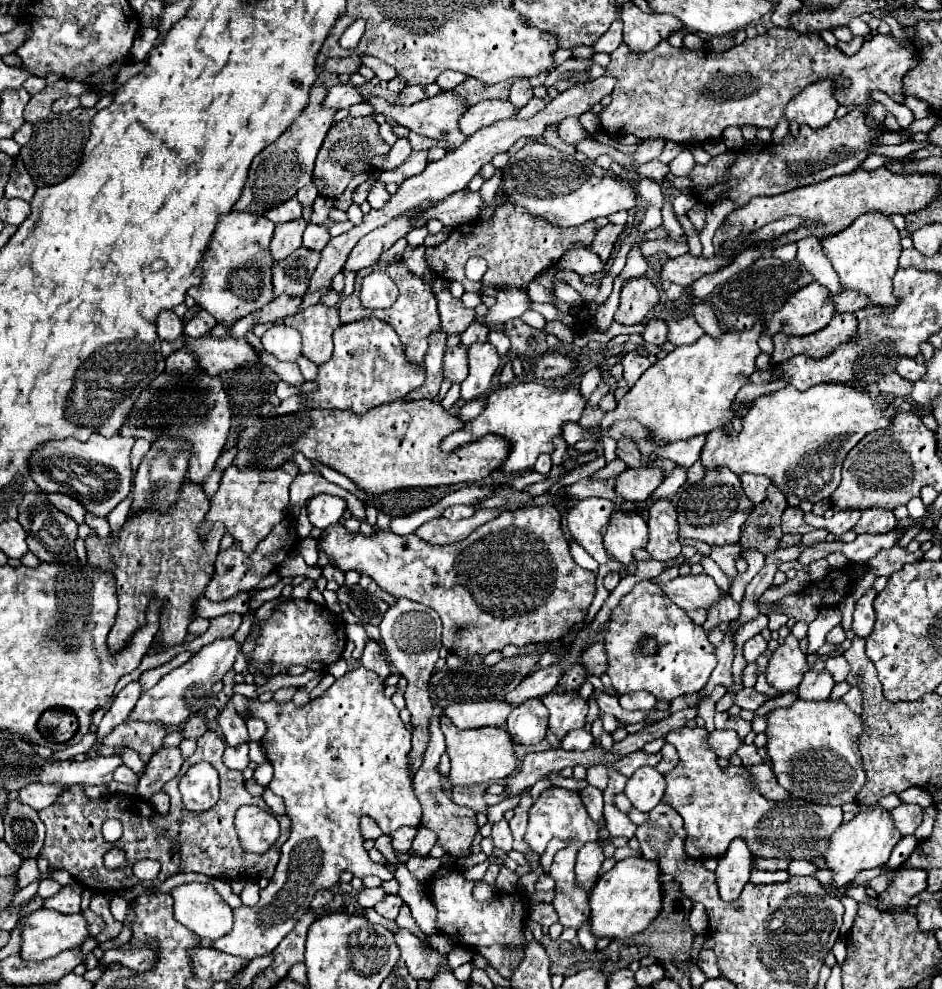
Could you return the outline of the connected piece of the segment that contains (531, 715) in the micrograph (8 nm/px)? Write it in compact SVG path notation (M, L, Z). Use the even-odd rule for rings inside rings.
M532 698L514 708L508 716L508 734L516 744L538 744L548 728L548 712L540 698Z

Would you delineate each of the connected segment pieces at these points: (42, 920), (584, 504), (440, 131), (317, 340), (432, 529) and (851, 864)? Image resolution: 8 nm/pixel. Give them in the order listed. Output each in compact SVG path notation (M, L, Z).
M40 908L24 920L20 956L24 960L46 960L46 958L52 958L64 950L72 950L72 948L82 946L88 938L90 938L88 922L84 920L82 914L60 914L54 910Z
M584 498L568 510L568 528L574 540L598 562L606 564L608 552L602 544L610 516L614 512L636 514L638 502L612 502L604 498Z
M452 90L440 92L438 96L428 98L428 100L422 100L422 102L416 102L412 106L390 104L382 96L366 96L364 102L372 104L374 114L382 114L382 116L394 120L396 124L402 124L402 126L406 126L406 128L410 128L410 130L414 130L414 132L418 132L422 136L428 136L432 140L444 140L444 142L448 142L452 149L447 150L447 153L456 150L466 140L462 136L462 132L458 132L458 116L462 116L462 112L466 110L466 102L462 102L460 96L454 96Z
M314 304L304 312L284 318L286 326L302 334L302 354L314 364L324 364L332 358L332 334L340 326L338 308Z
M520 504L514 506L502 506L502 508L492 508L492 510L476 510L474 518L468 520L458 520L458 522L450 522L446 518L436 518L432 522L422 524L414 534L430 544L454 544L464 540L472 530L476 530L480 524L484 524L486 520L492 520L494 516L498 516L498 512L506 510L506 508L516 508Z
M872 808L872 810L862 810L858 812L850 822L844 822L838 832L834 834L834 840L830 840L830 848L826 850L826 866L834 872L832 884L836 888L842 888L844 884L852 882L854 876L864 870L864 868L878 868L888 862L890 852L894 846L900 842L902 834L894 826L894 820L888 810L884 808Z

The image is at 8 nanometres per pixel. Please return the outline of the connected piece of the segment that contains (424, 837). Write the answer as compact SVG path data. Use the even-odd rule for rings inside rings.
M418 828L418 836L414 838L414 842L412 842L412 852L416 854L416 856L428 856L428 854L418 854L418 852L430 852L432 850L432 846L434 846L434 832L426 832L424 828Z

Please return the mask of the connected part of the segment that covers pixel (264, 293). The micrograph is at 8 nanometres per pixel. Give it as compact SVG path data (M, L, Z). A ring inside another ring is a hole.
M228 212L218 218L216 232L208 244L198 272L202 276L200 286L192 286L188 294L200 308L210 312L218 322L232 326L242 316L260 310L272 300L270 292L270 238L274 224L264 216L250 216L244 212Z

